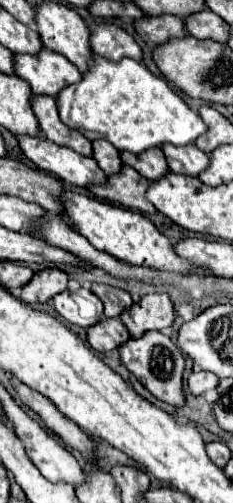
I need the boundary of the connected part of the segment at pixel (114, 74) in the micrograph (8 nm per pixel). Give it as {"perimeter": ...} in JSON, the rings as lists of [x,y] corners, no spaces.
{"perimeter":[[[93,55],[83,79],[59,91],[57,109],[61,121],[89,141],[107,139],[119,151],[131,153],[143,153],[163,143],[189,145],[207,131],[203,119],[185,105],[165,79],[153,75],[143,63],[129,57],[111,61]]]}

